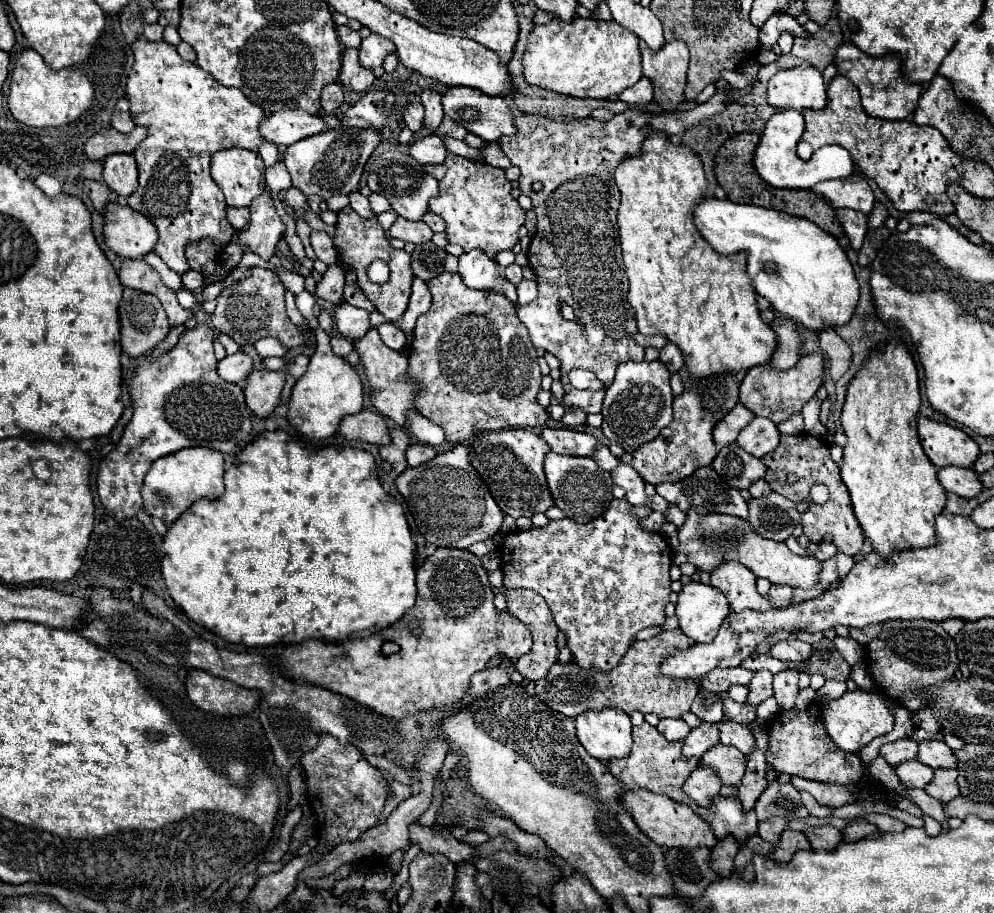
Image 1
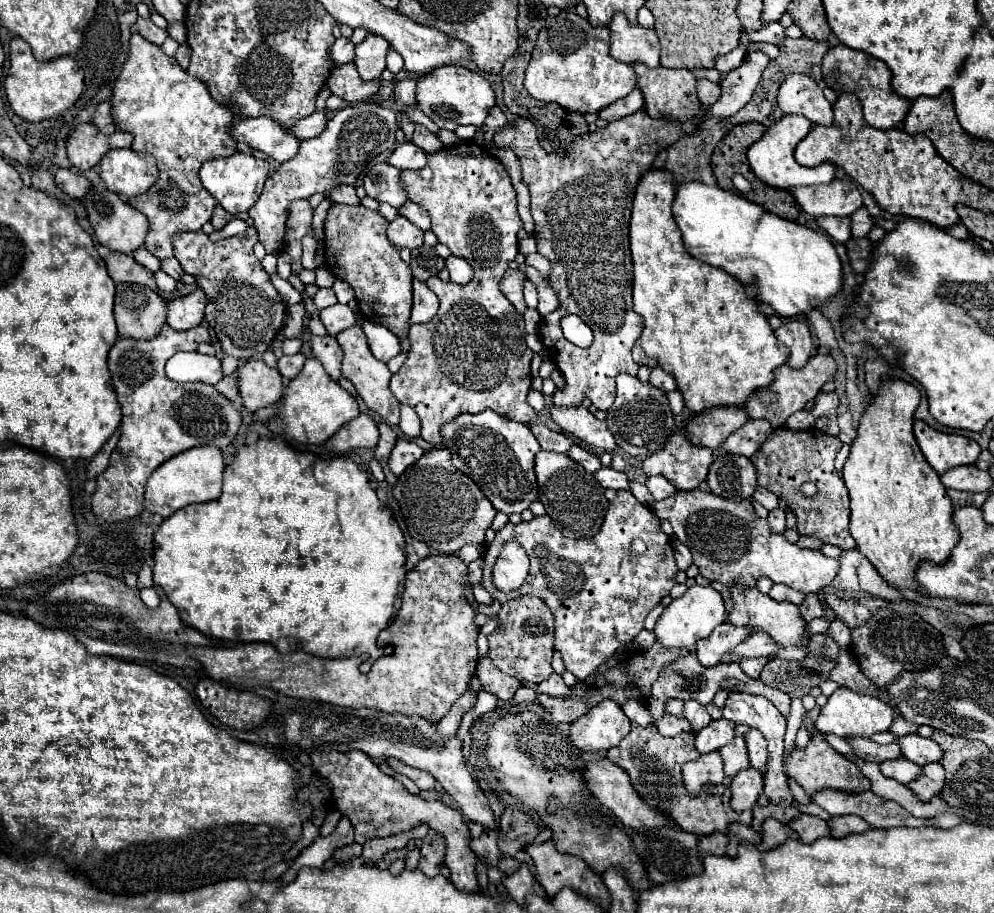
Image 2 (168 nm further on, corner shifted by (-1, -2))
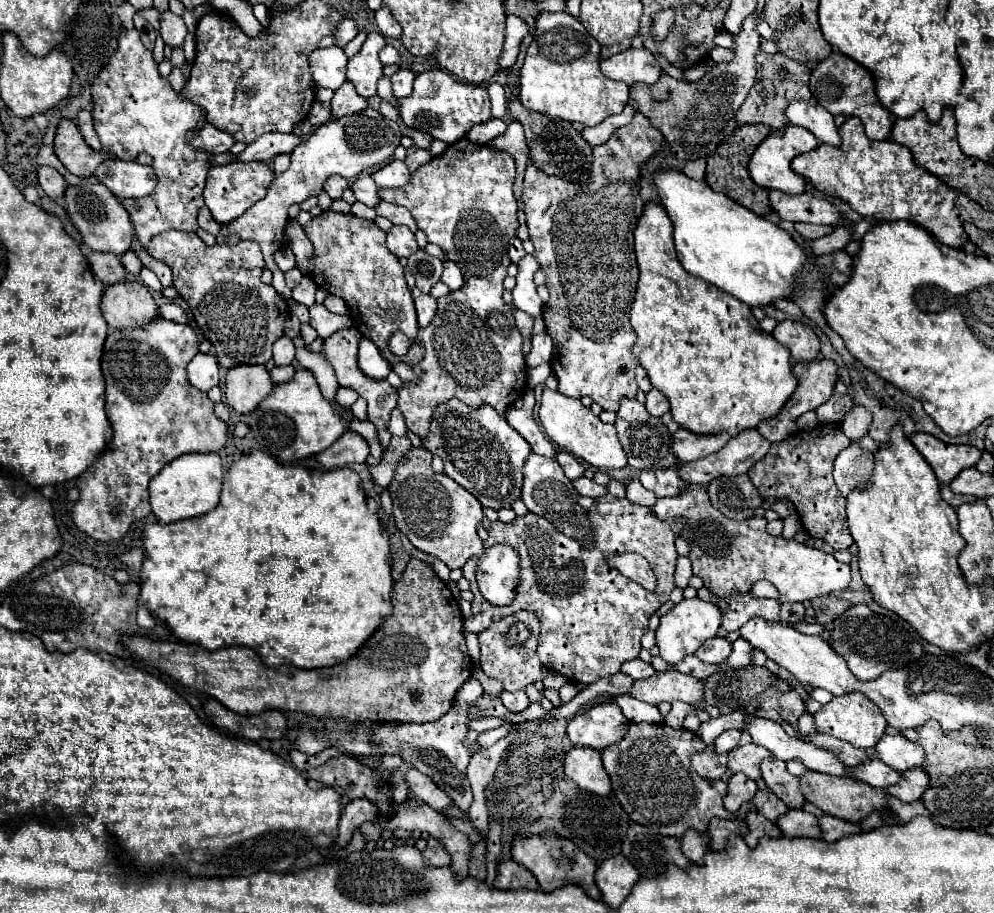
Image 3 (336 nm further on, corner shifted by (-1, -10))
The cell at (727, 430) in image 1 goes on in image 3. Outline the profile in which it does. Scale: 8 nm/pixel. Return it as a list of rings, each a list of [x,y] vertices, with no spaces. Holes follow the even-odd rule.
[[[679,429],[671,437],[671,451],[679,461],[697,461],[711,453],[717,453],[729,441],[727,433],[717,435],[695,435],[687,429]]]

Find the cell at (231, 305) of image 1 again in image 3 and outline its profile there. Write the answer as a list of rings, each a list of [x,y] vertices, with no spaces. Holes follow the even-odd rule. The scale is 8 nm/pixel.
[[[165,231],[149,241],[147,251],[153,259],[171,267],[173,271],[171,287],[175,287],[177,293],[187,301],[199,329],[213,343],[219,365],[223,365],[225,369],[237,365],[255,365],[255,363],[265,365],[271,359],[271,345],[283,335],[283,323],[289,317],[289,305],[271,285],[261,283],[259,277],[265,267],[265,261],[257,243],[239,241],[233,247],[229,245],[207,247],[195,233]]]

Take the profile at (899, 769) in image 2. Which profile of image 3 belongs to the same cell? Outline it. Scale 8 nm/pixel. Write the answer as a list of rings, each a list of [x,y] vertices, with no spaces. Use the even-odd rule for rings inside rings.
[[[877,757],[867,759],[865,763],[861,763],[857,767],[849,767],[849,775],[853,779],[861,779],[863,783],[867,783],[871,787],[881,787],[881,789],[885,789],[901,779],[901,773],[893,771],[891,767],[881,763]]]

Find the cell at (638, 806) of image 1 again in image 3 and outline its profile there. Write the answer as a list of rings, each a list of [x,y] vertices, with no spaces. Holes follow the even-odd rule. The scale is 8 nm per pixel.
[[[571,747],[565,753],[565,775],[573,779],[581,789],[595,795],[611,793],[611,779],[605,775],[601,755],[593,747]]]

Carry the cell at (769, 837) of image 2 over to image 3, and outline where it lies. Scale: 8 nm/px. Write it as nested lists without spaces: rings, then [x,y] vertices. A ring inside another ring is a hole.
[[[747,811],[745,815],[745,821],[747,821],[747,827],[749,827],[749,833],[743,837],[745,843],[749,847],[755,847],[759,837],[781,837],[781,831],[775,823],[771,823],[769,819],[765,819],[761,813],[757,811]]]

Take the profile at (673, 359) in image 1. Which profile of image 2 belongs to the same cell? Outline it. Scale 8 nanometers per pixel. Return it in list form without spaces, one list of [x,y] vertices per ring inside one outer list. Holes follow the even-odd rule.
[[[653,367],[651,371],[651,377],[649,377],[649,383],[653,383],[655,387],[663,389],[663,391],[675,391],[677,389],[677,381],[671,373],[667,373],[663,367]]]

